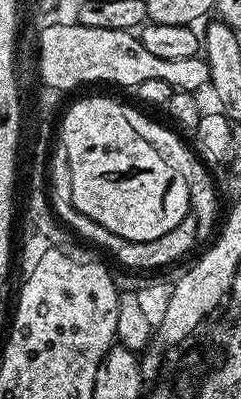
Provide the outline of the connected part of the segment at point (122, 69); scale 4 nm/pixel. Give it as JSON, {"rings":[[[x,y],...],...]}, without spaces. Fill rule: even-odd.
{"rings":[[[79,23],[79,80],[85,81],[87,86],[94,86],[100,80],[103,84],[120,84],[127,90],[133,90],[141,82],[153,82],[160,80],[170,84],[172,89],[198,93],[199,88],[206,89],[209,84],[209,66],[206,59],[194,56],[193,58],[180,58],[177,62],[169,62],[169,58],[157,58],[141,46],[138,35],[134,31],[122,28],[98,28],[97,26],[85,26]]]}

